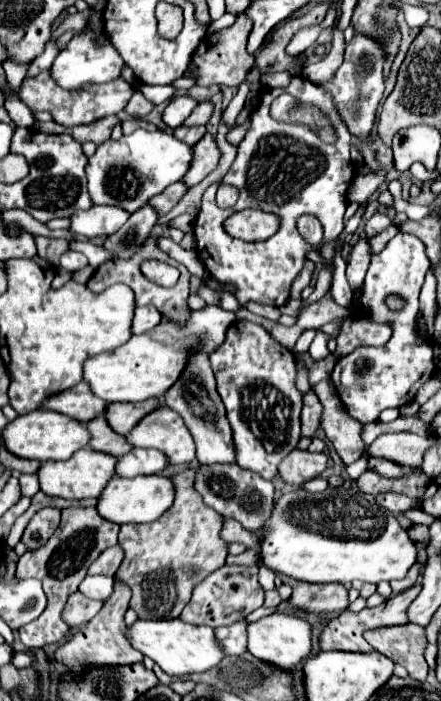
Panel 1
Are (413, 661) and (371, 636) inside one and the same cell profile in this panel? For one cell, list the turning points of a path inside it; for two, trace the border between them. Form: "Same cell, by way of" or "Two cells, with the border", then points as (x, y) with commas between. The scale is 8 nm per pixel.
Same cell, by way of (392, 650)

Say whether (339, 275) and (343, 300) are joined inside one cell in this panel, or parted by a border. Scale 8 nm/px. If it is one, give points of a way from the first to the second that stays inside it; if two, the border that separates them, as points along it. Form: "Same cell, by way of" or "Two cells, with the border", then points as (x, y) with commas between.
Same cell, by way of (338, 289)

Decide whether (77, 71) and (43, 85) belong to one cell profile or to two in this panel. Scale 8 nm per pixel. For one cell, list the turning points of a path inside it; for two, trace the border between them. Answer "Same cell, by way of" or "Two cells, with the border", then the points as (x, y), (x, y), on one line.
Two cells, with the border (50, 69), (52, 79), (55, 79), (60, 87), (66, 88), (68, 91), (81, 90), (84, 86), (107, 83), (120, 77)

